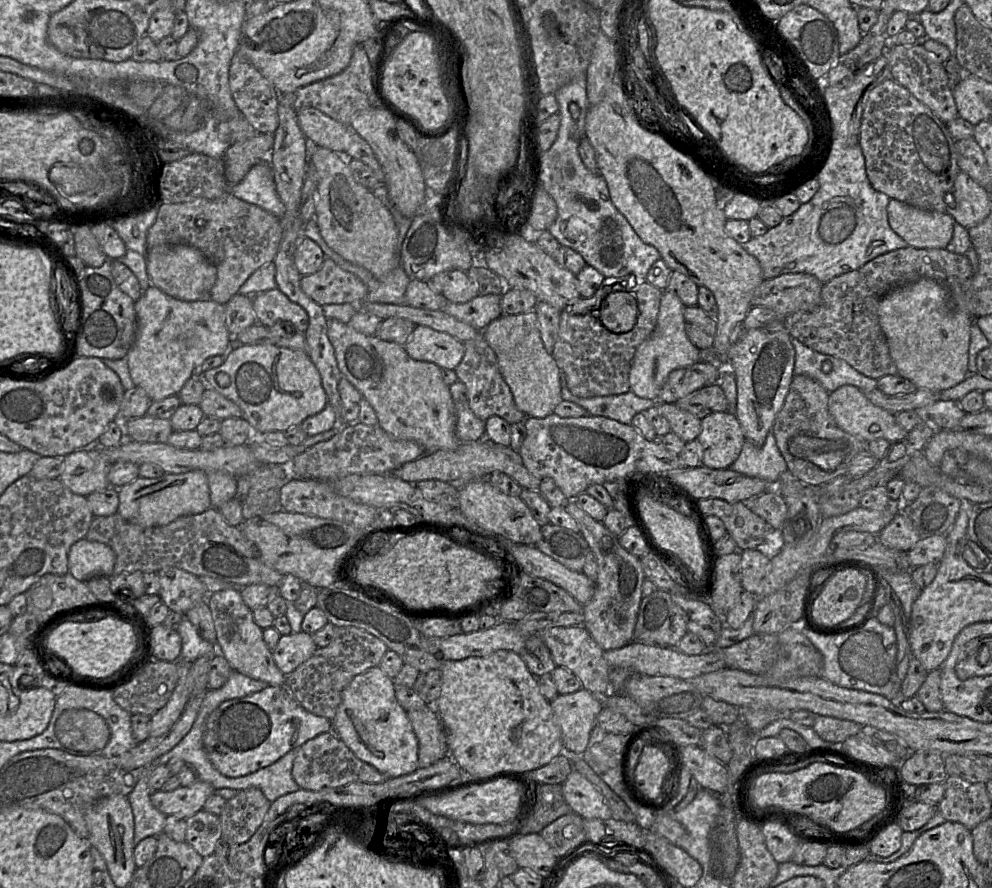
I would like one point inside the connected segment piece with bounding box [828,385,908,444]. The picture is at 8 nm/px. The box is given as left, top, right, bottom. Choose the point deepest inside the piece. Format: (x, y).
(849, 407)

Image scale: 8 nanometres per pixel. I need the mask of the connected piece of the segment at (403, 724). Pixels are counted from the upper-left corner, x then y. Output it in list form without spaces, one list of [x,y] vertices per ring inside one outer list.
[[[379,666],[355,676],[343,690],[332,731],[358,759],[388,778],[408,775],[419,768],[418,740],[412,724],[396,699],[393,679]]]

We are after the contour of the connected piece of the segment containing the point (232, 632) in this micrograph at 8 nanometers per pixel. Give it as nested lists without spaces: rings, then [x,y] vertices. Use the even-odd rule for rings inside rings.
[[[240,589],[220,590],[208,595],[219,653],[225,657],[233,671],[266,682],[269,686],[285,687],[286,676],[277,667],[272,651],[263,638],[263,629],[254,621],[253,611],[244,603]]]

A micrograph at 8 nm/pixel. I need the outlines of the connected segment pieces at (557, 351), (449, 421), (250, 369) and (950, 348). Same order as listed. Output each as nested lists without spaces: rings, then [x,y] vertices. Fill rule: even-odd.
[[[609,277],[604,279],[592,297],[579,297],[561,311],[559,331],[552,356],[565,375],[567,386],[573,395],[591,398],[619,395],[630,391],[629,373],[632,359],[637,347],[655,329],[662,292],[647,282],[635,285],[630,277]],[[624,290],[634,295],[638,316],[629,332],[616,334],[601,323],[600,307],[607,295]]]
[[[328,319],[327,333],[342,377],[347,378],[369,402],[377,415],[378,425],[388,434],[396,439],[416,441],[426,453],[453,450],[465,443],[455,433],[455,406],[449,386],[443,380],[442,368],[432,362],[415,360],[409,356],[403,345],[358,332],[349,323]]]
[[[232,344],[224,363],[206,371],[202,380],[207,387],[239,406],[242,417],[251,426],[253,438],[270,431],[285,432],[300,426],[306,418],[328,405],[320,373],[305,350],[274,344]]]
[[[923,278],[887,293],[878,306],[881,329],[886,337],[897,375],[911,381],[918,389],[941,392],[952,388],[967,377],[970,327],[974,319],[958,311],[947,290],[938,282]]]

